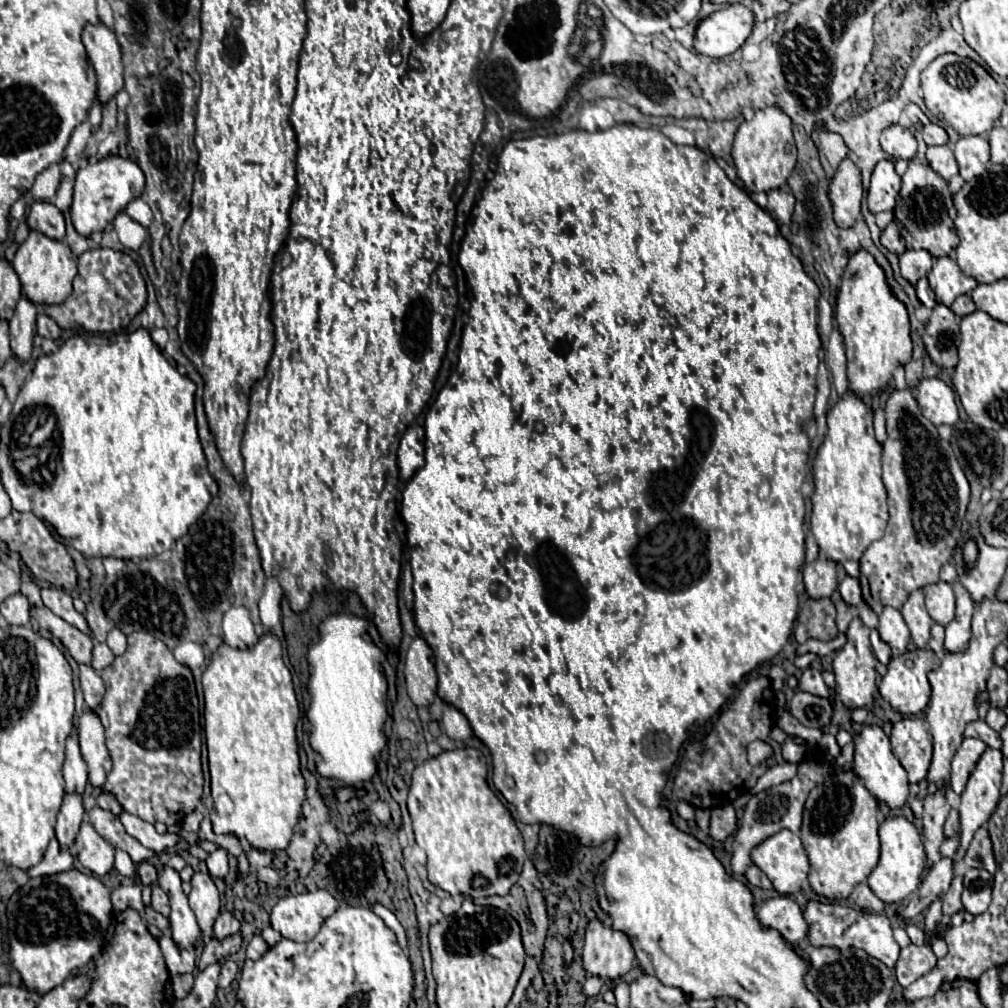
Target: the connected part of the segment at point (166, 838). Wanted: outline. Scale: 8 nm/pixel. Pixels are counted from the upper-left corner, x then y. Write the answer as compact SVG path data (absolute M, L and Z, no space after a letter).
M122 810L118 814L118 818L120 818L120 822L126 828L126 832L132 838L136 838L142 846L146 846L146 848L150 848L154 852L162 852L166 848L172 848L176 842L180 842L180 836L178 834L168 834L168 832L166 834L158 834L152 824L140 820L134 814L128 814L126 810Z

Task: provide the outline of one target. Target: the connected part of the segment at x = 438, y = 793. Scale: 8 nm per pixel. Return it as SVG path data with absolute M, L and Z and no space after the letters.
M456 748L456 750L450 750L450 752L442 752L440 756L436 758L430 758L426 760L424 764L416 766L414 774L412 774L412 784L410 784L410 792L408 792L408 812L412 816L412 824L414 824L414 836L416 836L416 844L426 852L428 856L428 862L426 862L426 868L428 868L428 880L438 886L446 892L450 892L452 896L461 894L464 897L470 896L470 898L482 898L482 896L506 896L510 892L510 888L518 882L518 876L522 872L522 864L524 864L524 858L526 858L526 850L524 850L524 842L522 842L522 834L520 830L516 828L516 822L514 818L510 816L508 808L500 802L500 798L490 790L488 782L486 782L486 758L480 750L476 748Z

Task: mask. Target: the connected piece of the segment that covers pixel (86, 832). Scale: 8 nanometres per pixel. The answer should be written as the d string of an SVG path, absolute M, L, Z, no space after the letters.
M82 822L74 842L74 852L82 866L92 874L108 874L114 866L114 848L88 824Z

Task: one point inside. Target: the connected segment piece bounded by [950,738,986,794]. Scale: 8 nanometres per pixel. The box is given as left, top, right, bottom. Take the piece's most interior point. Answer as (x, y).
(967, 756)

